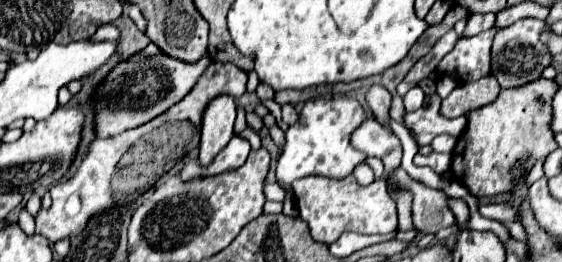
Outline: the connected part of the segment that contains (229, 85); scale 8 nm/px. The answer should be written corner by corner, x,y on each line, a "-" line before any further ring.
212,61
202,73
200,81
182,101
178,101
178,105
172,105
172,109
136,129
124,131
116,137
96,139
90,145
90,151
82,161
78,173
50,189
52,207
38,213
36,233
48,237
50,243
56,243
70,235
78,235
88,223
88,217
110,209
110,205
114,203
130,203
140,197
166,171
170,171
178,159
198,147
200,113
204,111
204,105
208,105
208,101
212,101
212,97
220,93
242,97
246,93
246,81
248,73
240,67
232,63

